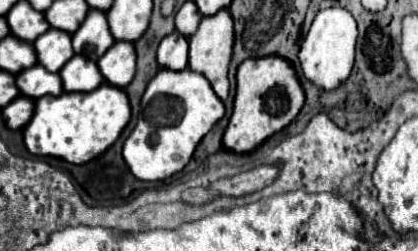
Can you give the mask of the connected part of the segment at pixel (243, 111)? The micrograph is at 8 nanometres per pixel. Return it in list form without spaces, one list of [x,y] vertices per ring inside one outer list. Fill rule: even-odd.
[[[256,58],[242,62],[236,74],[234,112],[224,132],[224,146],[236,154],[254,152],[272,134],[286,128],[304,106],[304,90],[294,68],[284,58]]]

